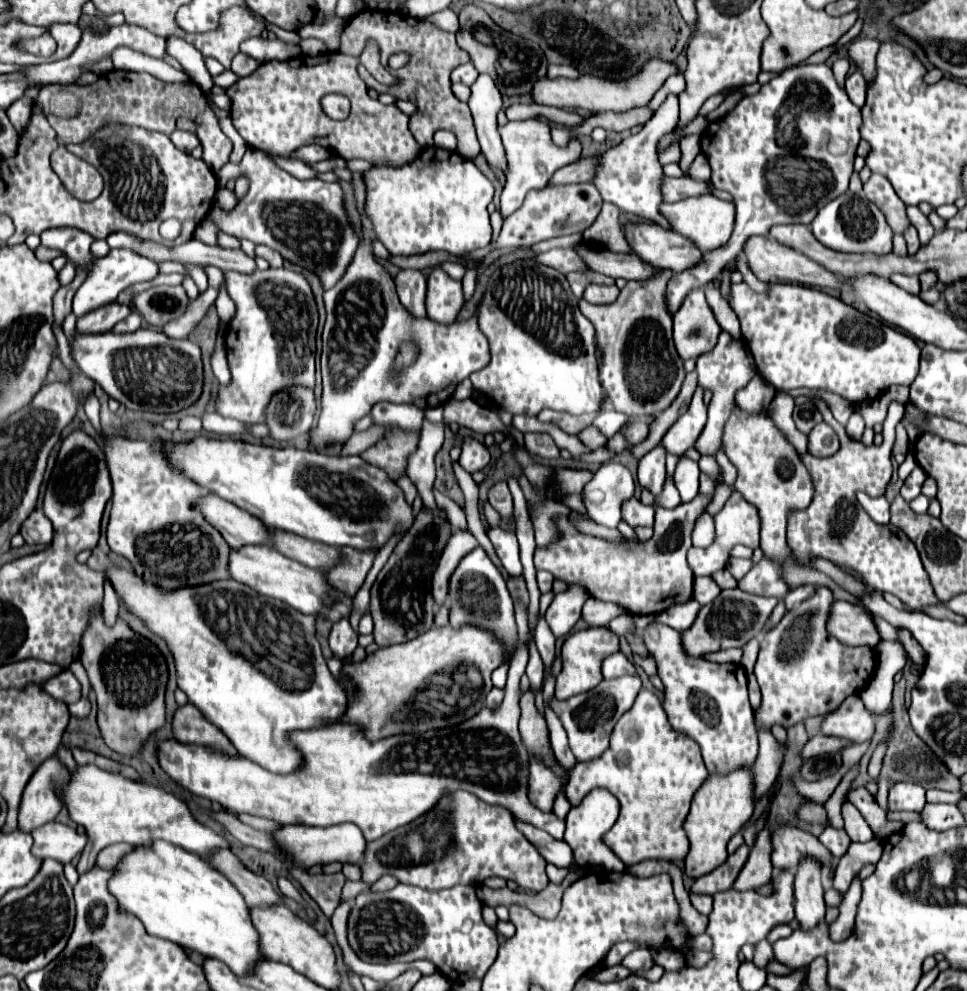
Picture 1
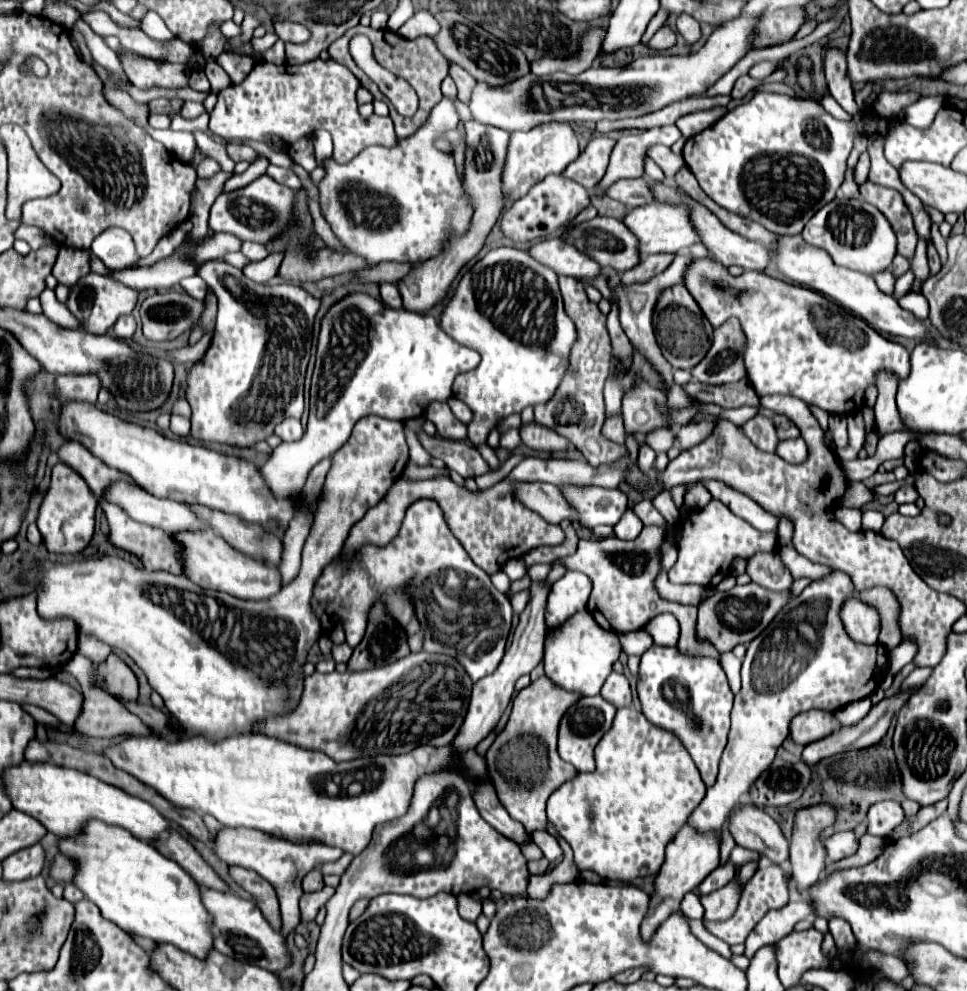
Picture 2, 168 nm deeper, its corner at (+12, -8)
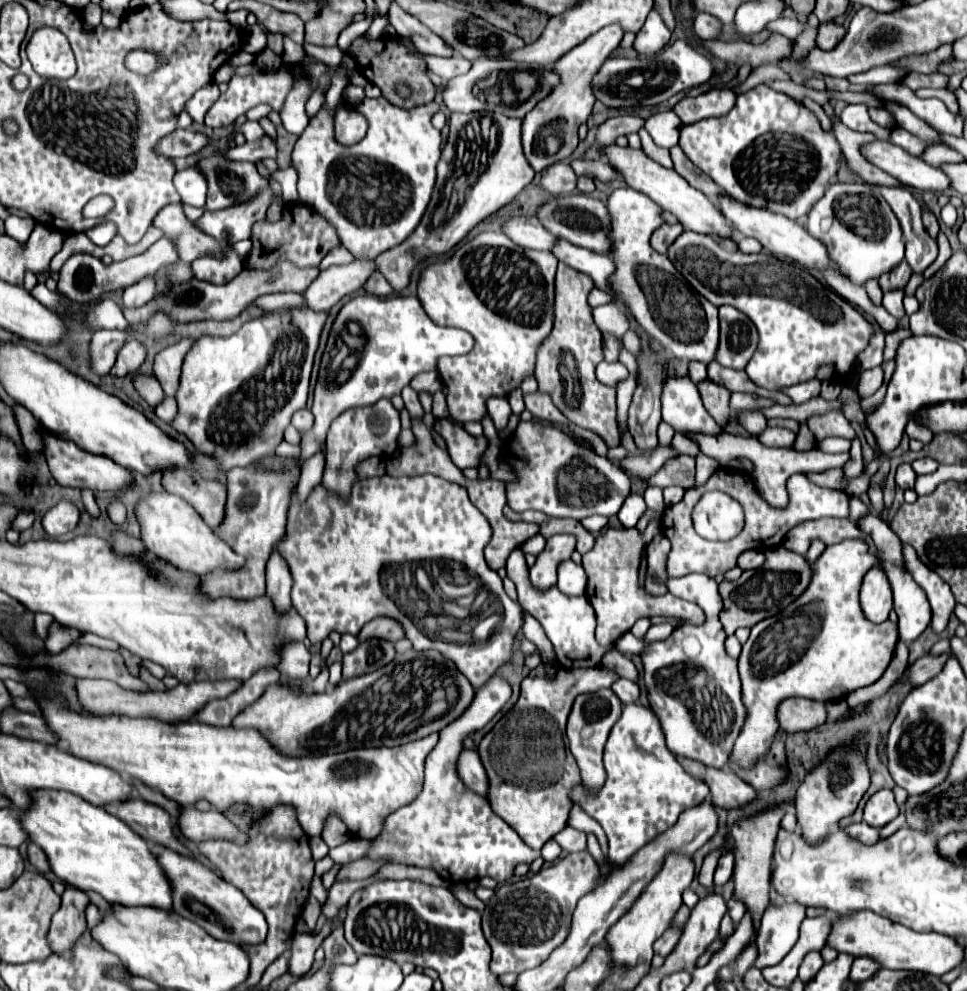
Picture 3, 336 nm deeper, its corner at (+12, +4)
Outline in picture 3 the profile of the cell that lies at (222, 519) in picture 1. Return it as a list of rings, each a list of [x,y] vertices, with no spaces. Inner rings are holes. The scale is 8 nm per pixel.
[[[42,430],[44,434],[44,456],[48,462],[48,468],[54,476],[54,480],[62,486],[72,486],[72,488],[92,488],[92,490],[118,490],[122,486],[130,484],[130,472],[116,462],[108,460],[106,456],[98,456],[92,452],[86,452],[72,444],[72,440],[64,440],[54,436],[48,430]]]

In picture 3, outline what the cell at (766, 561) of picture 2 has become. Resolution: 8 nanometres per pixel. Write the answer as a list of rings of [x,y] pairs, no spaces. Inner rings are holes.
[[[746,550],[738,556],[738,566],[742,570],[748,570],[748,568],[760,568],[760,564],[764,564],[764,554],[758,552],[758,550]]]

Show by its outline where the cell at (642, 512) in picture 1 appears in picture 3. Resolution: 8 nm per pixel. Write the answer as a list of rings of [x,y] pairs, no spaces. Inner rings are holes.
[[[534,420],[520,422],[514,436],[502,444],[502,452],[504,460],[512,464],[512,472],[520,476],[520,480],[506,484],[508,506],[514,512],[540,510],[546,516],[574,520],[582,520],[592,514],[614,516],[630,494],[630,478],[618,464],[598,456],[574,434],[552,424]]]

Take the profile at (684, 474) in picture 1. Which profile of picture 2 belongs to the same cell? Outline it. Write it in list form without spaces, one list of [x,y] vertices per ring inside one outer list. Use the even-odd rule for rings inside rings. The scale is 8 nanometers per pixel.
[[[670,490],[660,492],[660,494],[652,500],[652,504],[654,504],[656,510],[666,518],[668,524],[676,524],[676,522],[678,522],[680,514],[678,514],[678,508],[676,508],[676,504],[674,504],[674,500],[672,500]]]

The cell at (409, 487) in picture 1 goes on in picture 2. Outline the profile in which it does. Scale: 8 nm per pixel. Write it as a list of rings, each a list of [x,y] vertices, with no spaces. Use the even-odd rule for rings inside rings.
[[[342,642],[342,644],[334,644],[334,646],[332,646],[332,656],[334,656],[336,662],[348,662],[352,653],[353,649],[348,646],[346,642]]]

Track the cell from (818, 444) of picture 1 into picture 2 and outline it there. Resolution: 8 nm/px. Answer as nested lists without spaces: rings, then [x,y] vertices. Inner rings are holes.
[[[794,438],[794,440],[782,440],[776,448],[776,454],[780,458],[784,458],[790,464],[800,464],[806,460],[808,456],[808,446],[804,442],[804,438]]]

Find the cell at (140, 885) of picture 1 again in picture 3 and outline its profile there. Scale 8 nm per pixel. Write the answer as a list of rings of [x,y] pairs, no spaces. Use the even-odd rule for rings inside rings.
[[[36,792],[36,804],[32,804],[32,810],[22,810],[20,824],[30,842],[38,844],[44,850],[52,872],[62,882],[74,884],[82,890],[94,890],[108,902],[172,910],[172,890],[168,878],[164,876],[164,870],[160,868],[156,858],[148,852],[148,844],[104,808],[96,808],[86,800],[80,800],[80,796],[72,796],[70,792]]]

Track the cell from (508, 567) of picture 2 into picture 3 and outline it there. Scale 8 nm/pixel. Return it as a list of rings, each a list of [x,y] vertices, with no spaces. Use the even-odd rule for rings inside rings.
[[[516,548],[508,556],[506,570],[508,570],[508,578],[518,588],[520,606],[542,624],[542,628],[546,630],[546,636],[554,644],[560,666],[562,668],[594,668],[594,666],[600,666],[604,652],[612,650],[614,646],[602,648],[596,642],[596,638],[594,638],[596,616],[594,616],[592,604],[588,604],[588,598],[586,596],[564,596],[556,586],[548,588],[548,592],[536,592],[536,588],[532,588],[532,584],[528,580],[528,564],[526,564],[524,552],[520,548]]]

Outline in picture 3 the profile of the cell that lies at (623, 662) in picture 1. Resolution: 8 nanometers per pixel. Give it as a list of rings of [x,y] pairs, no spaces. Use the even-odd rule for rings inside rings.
[[[620,678],[618,682],[614,682],[614,684],[612,684],[612,690],[620,696],[620,700],[622,700],[624,704],[638,702],[638,698],[640,698],[640,688],[638,688],[634,682],[626,680],[626,678]]]

